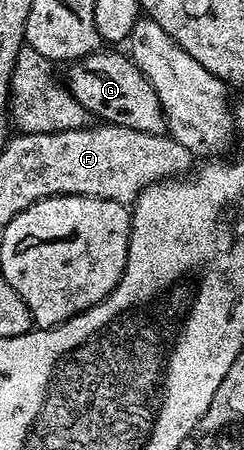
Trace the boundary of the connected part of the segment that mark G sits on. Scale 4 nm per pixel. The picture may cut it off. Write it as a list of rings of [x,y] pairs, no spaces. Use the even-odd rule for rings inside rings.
[[[94,51],[68,66],[67,84],[71,95],[83,103],[88,112],[102,122],[119,127],[131,127],[131,131],[144,133],[165,133],[165,116],[155,95],[155,87],[139,71],[132,56],[121,53],[101,53]]]

